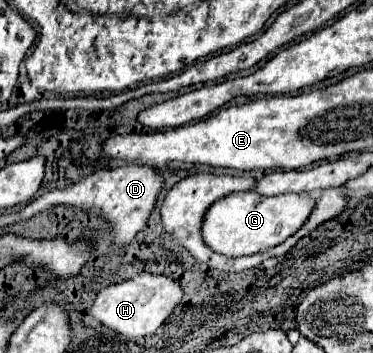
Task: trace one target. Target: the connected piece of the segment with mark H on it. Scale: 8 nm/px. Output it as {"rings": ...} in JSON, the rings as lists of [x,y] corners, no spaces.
{"rings":[[[142,273],[138,277],[126,279],[122,283],[112,283],[110,287],[102,289],[94,301],[92,315],[106,327],[124,333],[126,337],[146,337],[154,335],[156,329],[166,321],[166,317],[170,317],[170,313],[182,301],[182,295],[184,291],[176,279],[170,279],[166,275]]]}

